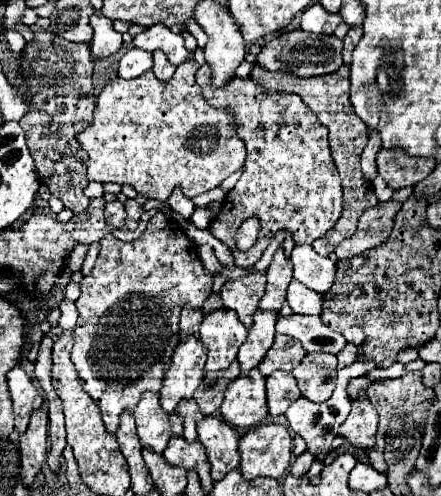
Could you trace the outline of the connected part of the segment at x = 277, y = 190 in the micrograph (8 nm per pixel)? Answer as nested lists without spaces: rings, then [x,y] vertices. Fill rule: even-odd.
[[[203,64],[199,68],[197,82],[203,88],[203,96],[209,100],[211,106],[229,108],[233,112],[233,116],[239,120],[239,128],[237,128],[239,138],[247,146],[245,172],[243,172],[241,180],[235,184],[235,188],[231,192],[227,192],[219,214],[209,224],[209,232],[217,240],[221,240],[233,254],[235,266],[239,266],[239,268],[255,266],[257,260],[261,258],[263,250],[271,242],[273,232],[287,230],[289,234],[293,234],[295,244],[313,244],[313,240],[323,236],[327,230],[331,230],[335,226],[335,220],[339,220],[339,216],[341,216],[341,184],[339,184],[339,176],[337,176],[333,160],[331,160],[327,130],[315,120],[313,112],[303,104],[303,100],[291,92],[263,90],[259,84],[255,84],[255,80],[239,78],[239,76],[233,76],[225,86],[217,88],[211,84],[211,68],[207,64]],[[249,218],[257,218],[261,222],[261,230],[259,230],[261,234],[259,234],[257,242],[253,244],[253,248],[243,252],[237,248],[234,236],[239,230],[239,226]]]

